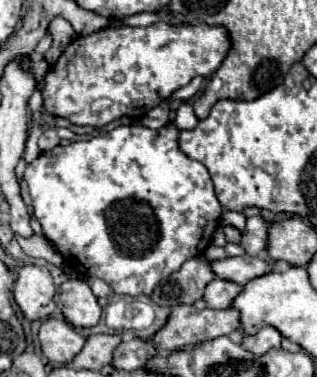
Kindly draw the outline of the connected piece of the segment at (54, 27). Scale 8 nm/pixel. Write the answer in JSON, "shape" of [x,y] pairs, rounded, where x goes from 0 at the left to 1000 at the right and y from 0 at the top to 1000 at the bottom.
{"shape":[[[177,42],[177,48],[158,58],[151,85],[164,90],[170,111],[164,111],[164,127],[139,143],[139,159],[145,159],[151,170],[170,170],[170,164],[183,159],[183,149],[202,138],[202,127],[240,101],[240,85],[233,85],[233,74],[221,69],[221,58],[202,53],[196,42]]]}

